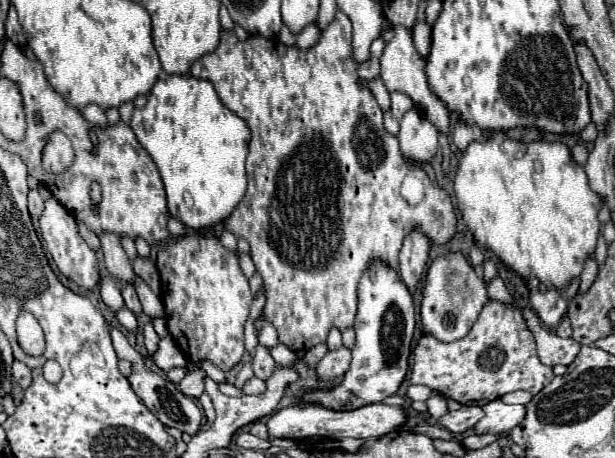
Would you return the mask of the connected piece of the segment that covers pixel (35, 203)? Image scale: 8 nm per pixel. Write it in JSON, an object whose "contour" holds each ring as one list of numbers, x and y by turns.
{"contour":[[30,190,28,192,28,210,30,210,30,216,32,218,40,218,42,208,44,208,44,200,38,194,38,190]]}

